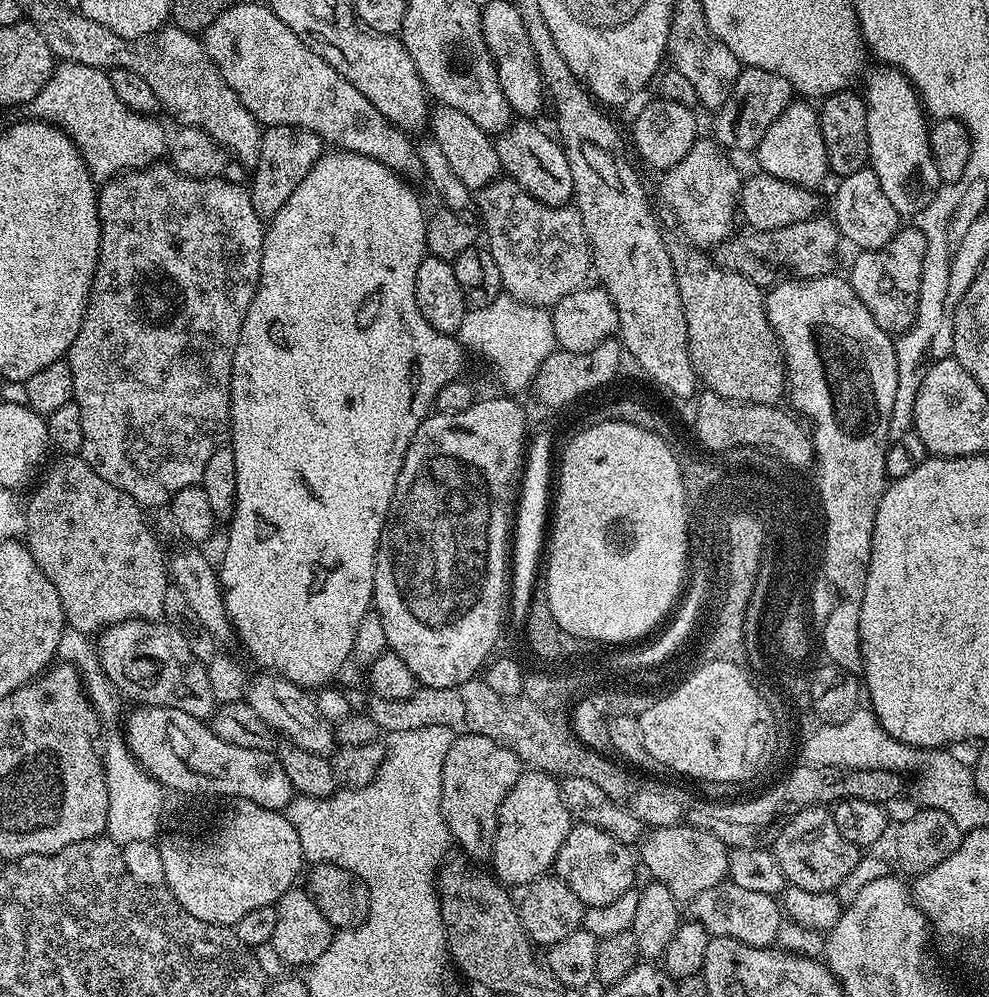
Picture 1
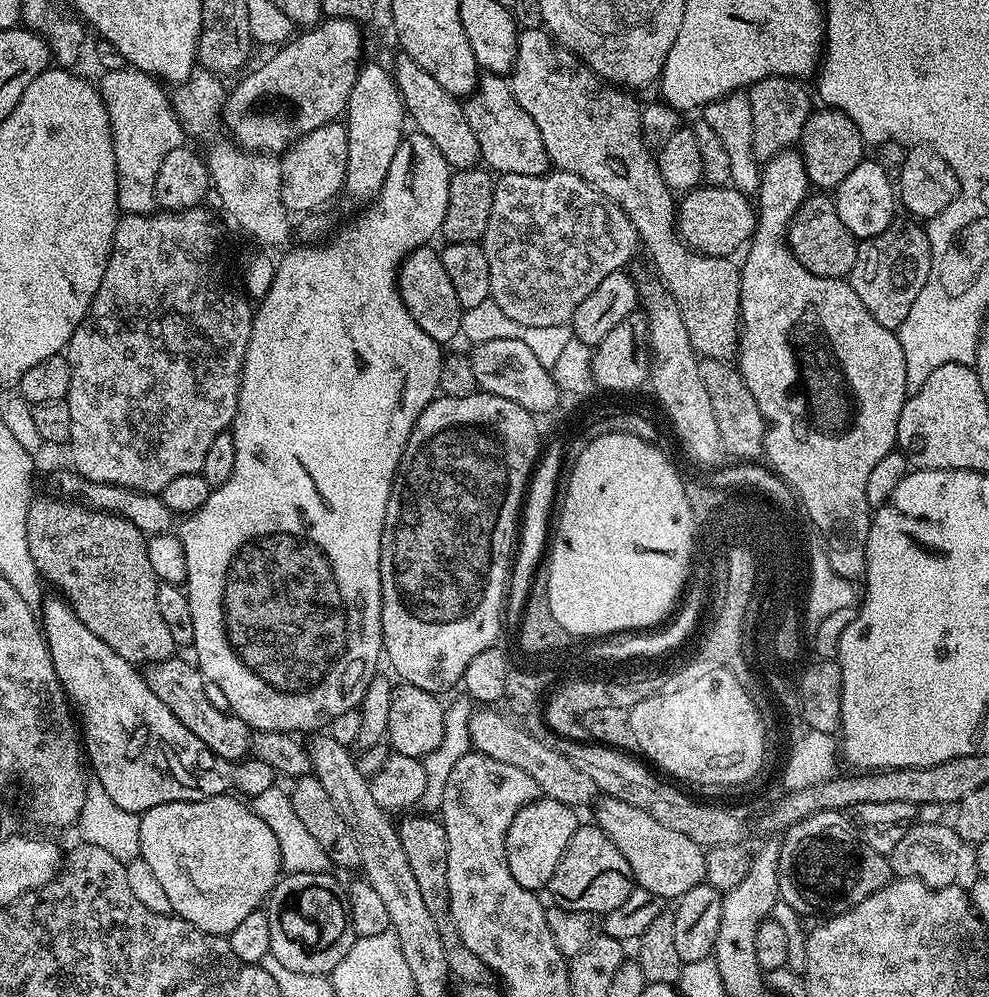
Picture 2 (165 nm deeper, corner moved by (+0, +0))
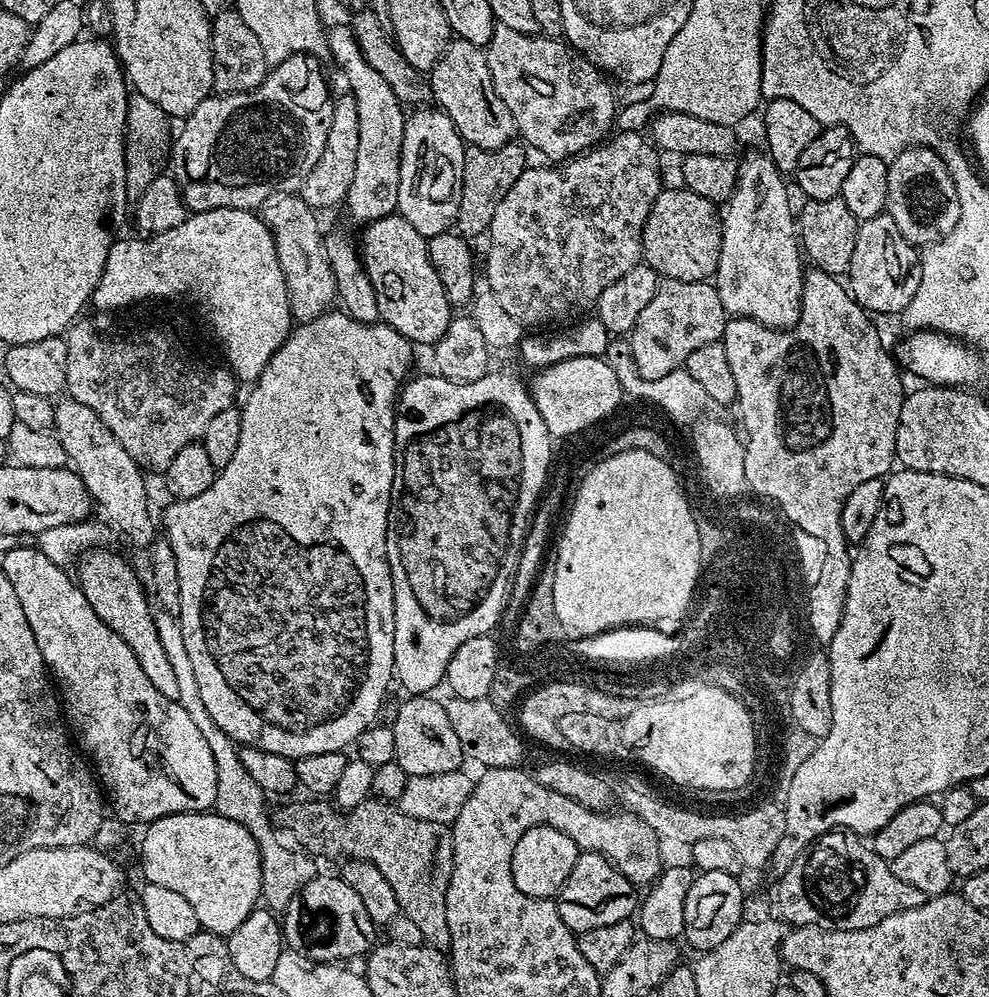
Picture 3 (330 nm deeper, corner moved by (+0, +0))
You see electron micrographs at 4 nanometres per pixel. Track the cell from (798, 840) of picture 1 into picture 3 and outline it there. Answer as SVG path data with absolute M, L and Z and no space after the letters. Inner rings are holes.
M847 830L824 832L812 841L811 845L799 852L788 869L779 873L776 889L772 892L774 916L788 926L813 924L815 928L837 928L838 930L866 930L882 918L902 910L912 910L928 901L929 895L915 886L910 886L891 870L889 861L873 850L871 843L864 844L859 835Z

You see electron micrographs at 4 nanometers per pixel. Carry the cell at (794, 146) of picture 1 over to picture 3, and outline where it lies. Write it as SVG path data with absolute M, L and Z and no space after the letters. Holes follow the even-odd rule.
M813 267L803 273L803 279L801 314L795 325L786 329L767 328L750 317L738 316L725 323L722 343L734 373L739 423L742 428L756 432L762 424L762 438L772 438L772 456L778 456L778 472L788 472L788 488L794 488L794 504L810 504L812 508L810 520L802 527L816 532L828 544L828 568L824 568L820 584L811 588L812 625L807 627L810 636L820 643L817 645L827 646L840 625L852 569L853 553L842 534L842 506L861 482L879 480L893 471L897 463L898 414L902 414L906 387L900 381L901 369L893 353L891 356L884 349L884 340L872 325L873 317L852 299L847 287L837 277Z

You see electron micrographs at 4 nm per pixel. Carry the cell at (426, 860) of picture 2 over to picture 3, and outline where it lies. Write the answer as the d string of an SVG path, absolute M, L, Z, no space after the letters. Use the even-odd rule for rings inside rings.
M324 798L307 799L300 800L297 804L284 804L277 812L275 809L275 823L281 829L284 827L297 840L295 843L313 858L340 856L339 858L365 860L373 864L386 878L386 882L390 882L403 916L411 918L418 925L424 944L429 948L447 950L452 945L450 925L446 922L446 890L450 886L454 862L451 827L438 822L426 822L422 818L410 818L410 814L402 814L399 806L387 800L369 798L358 802L358 806L341 810L335 803Z

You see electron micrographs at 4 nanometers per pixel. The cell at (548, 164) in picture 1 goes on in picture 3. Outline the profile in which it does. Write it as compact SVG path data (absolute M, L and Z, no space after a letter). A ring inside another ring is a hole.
M459 38L449 40L427 81L432 87L435 107L445 112L450 122L454 122L456 133L464 139L465 145L482 150L498 150L517 139L514 118L510 118L506 102L502 102L502 98L498 98L498 90L494 90L494 78L490 78L488 53L484 48Z

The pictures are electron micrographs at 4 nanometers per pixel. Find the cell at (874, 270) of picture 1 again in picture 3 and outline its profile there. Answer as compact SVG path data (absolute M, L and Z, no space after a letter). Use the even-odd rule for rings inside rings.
M881 214L860 221L854 254L850 257L850 266L846 273L846 287L851 292L852 299L858 301L869 314L903 314L906 306L910 306L910 298L918 294L921 282L920 252L910 242L906 242L906 238L902 238L894 218Z

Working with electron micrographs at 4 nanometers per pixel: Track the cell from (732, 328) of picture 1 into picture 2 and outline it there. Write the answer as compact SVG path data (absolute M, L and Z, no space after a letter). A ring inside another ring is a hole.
M543 27L525 28L520 32L510 83L514 98L518 98L518 106L534 118L534 126L538 126L538 134L542 134L542 146L546 146L549 161L559 171L578 174L578 178L590 182L590 186L613 200L634 222L643 251L644 248L648 251L656 267L655 275L672 295L676 309L682 314L682 322L686 322L686 334L690 334L697 357L731 361L740 347L740 269L735 259L704 256L680 239L674 223L678 200L672 189L666 186L653 153L648 153L651 151L644 142L640 125L641 101L636 101L631 91L597 76L596 71L583 64L569 48L557 44Z

